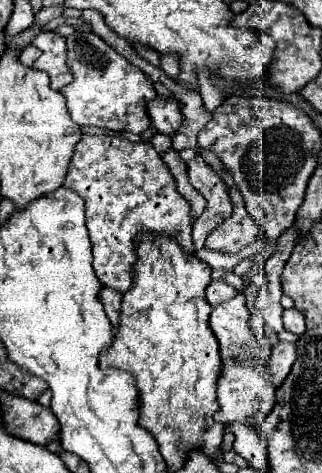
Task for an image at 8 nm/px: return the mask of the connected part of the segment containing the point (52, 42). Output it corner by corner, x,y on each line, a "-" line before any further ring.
46,30
34,40
34,46
42,50
42,56
32,64
32,68
46,72
54,90
62,90
74,80
72,72
66,66
66,40
62,36

